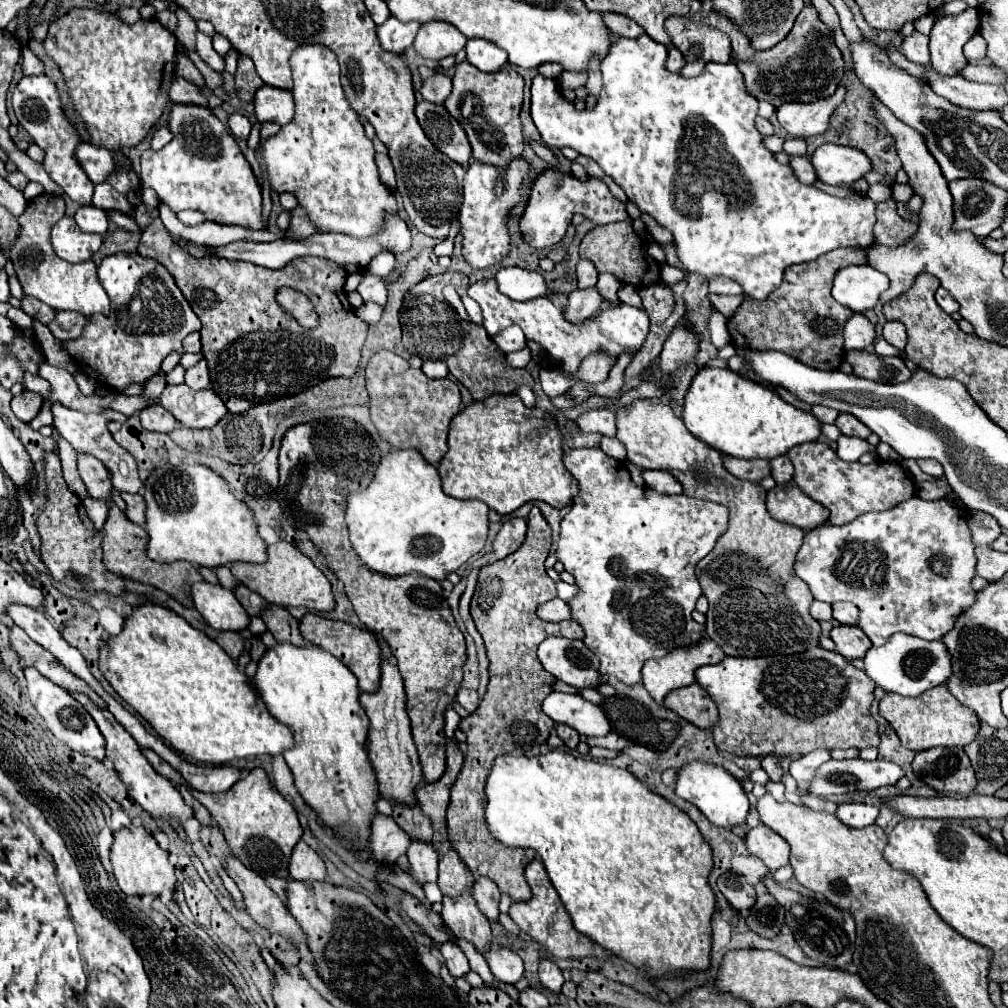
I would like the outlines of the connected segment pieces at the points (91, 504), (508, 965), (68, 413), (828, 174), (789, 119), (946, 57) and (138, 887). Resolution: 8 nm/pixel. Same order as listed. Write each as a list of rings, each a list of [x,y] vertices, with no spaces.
[[[86,496],[86,498],[82,500],[82,504],[84,504],[90,520],[94,522],[94,526],[100,530],[102,524],[104,524],[104,520],[106,520],[106,514],[108,514],[108,504],[106,504],[106,500],[98,500],[98,498]]]
[[[492,948],[484,958],[486,958],[492,974],[500,982],[516,984],[518,980],[524,978],[522,958],[518,954],[514,954],[512,950],[508,950],[508,948]]]
[[[60,402],[52,404],[52,414],[54,414],[54,428],[58,430],[58,434],[62,438],[66,438],[72,448],[92,454],[96,456],[110,472],[112,472],[112,486],[118,492],[138,492],[138,488],[142,486],[140,478],[138,478],[138,470],[136,470],[136,462],[134,458],[114,442],[112,434],[108,432],[108,422],[126,422],[126,416],[114,410],[102,410],[102,412],[78,412],[72,408],[62,406]]]
[[[822,144],[810,160],[818,180],[832,186],[852,186],[872,168],[866,154],[838,144]]]
[[[841,83],[834,96],[816,100],[810,104],[804,102],[788,102],[778,108],[778,122],[786,128],[792,136],[808,138],[824,134],[830,126],[830,116],[834,114],[836,106],[842,102],[846,92],[846,84]]]
[[[968,8],[958,16],[942,16],[930,32],[930,64],[940,74],[958,74],[968,64],[962,46],[976,34],[978,26],[976,8]]]
[[[128,826],[114,832],[110,862],[120,890],[128,896],[146,896],[146,894],[160,896],[164,890],[174,890],[176,886],[176,874],[174,866],[168,862],[168,852],[162,850],[158,842],[142,826]]]

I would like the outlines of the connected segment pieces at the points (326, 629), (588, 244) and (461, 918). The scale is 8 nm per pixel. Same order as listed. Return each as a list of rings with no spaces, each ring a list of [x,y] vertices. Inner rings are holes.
[[[306,614],[300,620],[300,632],[308,642],[312,642],[316,646],[324,646],[324,650],[328,650],[330,654],[340,658],[352,670],[352,674],[358,678],[358,688],[362,692],[376,692],[378,690],[382,656],[380,656],[380,646],[370,630],[362,630],[358,626],[352,628],[352,624],[328,620],[318,614]]]
[[[630,218],[624,222],[592,228],[580,244],[580,256],[592,260],[598,272],[614,274],[622,284],[632,284],[642,288],[642,286],[656,284],[660,280],[660,264],[646,252],[646,244],[634,234]]]
[[[462,894],[460,898],[444,898],[442,900],[442,918],[444,924],[456,938],[464,938],[476,946],[480,954],[486,954],[492,946],[492,930],[490,922],[476,908],[476,902],[470,894]]]

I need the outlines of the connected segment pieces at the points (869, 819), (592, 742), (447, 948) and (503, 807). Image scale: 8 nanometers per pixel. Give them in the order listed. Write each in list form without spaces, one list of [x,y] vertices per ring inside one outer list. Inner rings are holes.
[[[842,802],[838,804],[838,810],[836,810],[836,816],[852,828],[864,828],[874,824],[878,814],[880,810],[866,802]]]
[[[610,732],[610,734],[604,736],[604,738],[592,736],[592,738],[588,738],[586,742],[588,742],[588,746],[604,746],[604,748],[612,748],[612,750],[616,750],[616,752],[620,752],[620,750],[628,744],[626,738],[622,738],[622,736],[614,734],[614,732]]]
[[[444,942],[440,946],[440,952],[444,956],[444,962],[450,970],[450,974],[454,978],[460,978],[460,976],[466,976],[470,972],[470,964],[468,964],[468,958],[464,956],[464,952],[460,950],[460,946],[452,944],[452,942]]]
[[[562,750],[530,758],[498,756],[486,778],[484,794],[484,818],[496,842],[510,848],[532,848],[542,858],[578,932],[652,978],[674,970],[708,968],[710,918],[716,906],[716,896],[708,886],[712,850],[686,812],[650,792],[628,770],[576,758]]]

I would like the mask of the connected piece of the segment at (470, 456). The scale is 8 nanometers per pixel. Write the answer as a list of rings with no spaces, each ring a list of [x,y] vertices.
[[[496,394],[458,412],[450,422],[450,450],[438,466],[444,494],[458,500],[480,500],[500,516],[518,510],[530,500],[546,502],[558,510],[570,506],[580,492],[580,486],[560,460],[560,434],[554,430],[538,442],[526,440],[530,430],[550,422],[544,414],[548,412],[526,408],[516,394]]]

